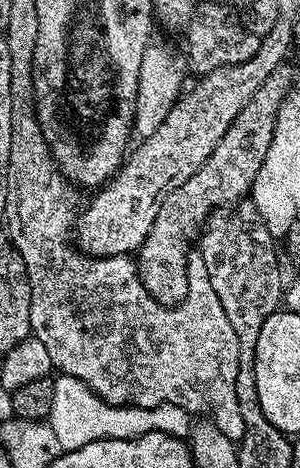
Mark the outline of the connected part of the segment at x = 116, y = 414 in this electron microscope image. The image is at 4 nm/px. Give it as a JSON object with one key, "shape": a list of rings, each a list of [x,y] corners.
{"shape":[[[57,376],[52,382],[54,403],[46,421],[52,425],[63,450],[77,449],[91,441],[103,437],[122,439],[123,437],[140,437],[144,433],[169,433],[184,439],[190,433],[190,415],[177,405],[159,405],[153,409],[138,409],[110,405],[96,396],[88,386],[83,385],[77,377]]]}

